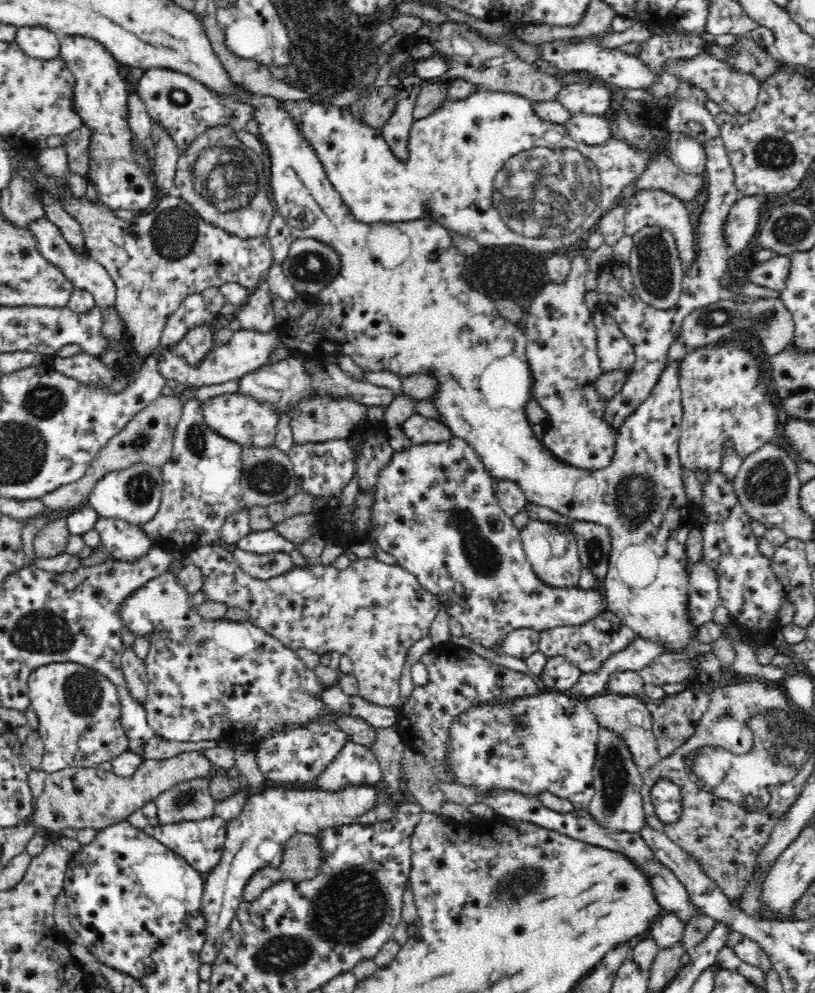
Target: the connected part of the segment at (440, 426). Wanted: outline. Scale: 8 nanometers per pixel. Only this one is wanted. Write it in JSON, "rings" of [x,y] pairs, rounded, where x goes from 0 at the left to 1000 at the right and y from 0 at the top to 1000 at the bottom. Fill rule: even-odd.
{"rings":[[[508,416],[493,425],[491,431],[506,448],[515,448],[521,445],[545,445],[557,438],[545,426],[520,421],[513,416]]]}

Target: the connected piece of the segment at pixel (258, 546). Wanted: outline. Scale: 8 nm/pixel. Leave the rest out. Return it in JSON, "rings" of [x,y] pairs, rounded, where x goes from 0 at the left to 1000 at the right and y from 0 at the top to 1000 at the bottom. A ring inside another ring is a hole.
{"rings":[[[334,532],[323,535],[308,534],[290,546],[287,552],[306,557],[329,558],[331,556],[355,557],[366,553],[367,549],[348,542],[337,532]]]}

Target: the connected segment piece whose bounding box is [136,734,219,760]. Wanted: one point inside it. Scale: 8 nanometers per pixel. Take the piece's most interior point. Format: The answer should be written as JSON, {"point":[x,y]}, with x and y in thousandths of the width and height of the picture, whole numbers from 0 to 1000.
{"point":[193,753]}

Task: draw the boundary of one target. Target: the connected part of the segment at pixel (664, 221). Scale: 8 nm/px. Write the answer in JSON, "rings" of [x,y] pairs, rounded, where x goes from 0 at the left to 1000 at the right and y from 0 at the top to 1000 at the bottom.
{"rings":[[[800,190],[779,191],[769,201],[767,213],[767,237],[775,239],[789,229],[806,227],[817,230],[829,241],[834,261],[839,270],[848,268],[849,262],[854,261],[855,251],[853,250],[853,232],[847,222],[844,211],[837,205],[837,200],[822,195],[817,191]]]}

